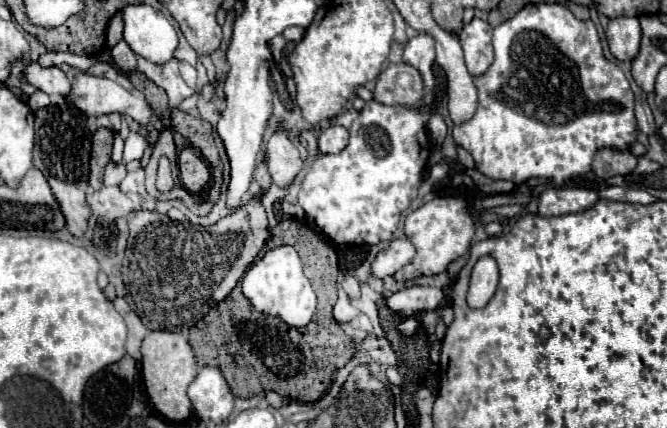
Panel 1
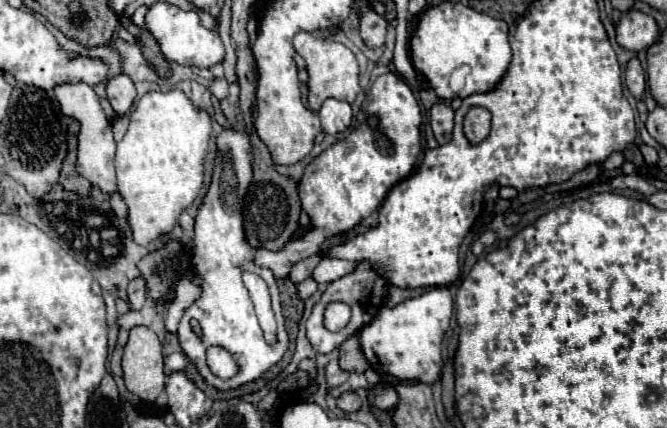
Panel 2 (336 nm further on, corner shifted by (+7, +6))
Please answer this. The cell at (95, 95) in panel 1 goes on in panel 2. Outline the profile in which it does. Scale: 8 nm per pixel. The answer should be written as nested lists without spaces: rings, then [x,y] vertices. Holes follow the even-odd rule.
[[[120,74],[116,78],[112,78],[108,84],[106,84],[106,96],[112,104],[112,108],[124,116],[130,108],[132,108],[132,102],[136,98],[136,88],[134,88],[134,82],[126,76],[126,74]]]

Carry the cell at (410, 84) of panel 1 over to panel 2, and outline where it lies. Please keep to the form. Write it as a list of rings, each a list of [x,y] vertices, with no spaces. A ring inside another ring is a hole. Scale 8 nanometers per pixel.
[[[436,104],[432,110],[432,128],[434,134],[438,134],[438,144],[446,144],[452,138],[452,128],[454,128],[454,110],[448,106],[440,106]]]

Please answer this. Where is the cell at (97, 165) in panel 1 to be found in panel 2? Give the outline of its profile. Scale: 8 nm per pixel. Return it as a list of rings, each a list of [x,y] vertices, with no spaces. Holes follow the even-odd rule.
[[[72,122],[70,128],[68,128],[68,154],[62,162],[62,172],[60,172],[60,178],[58,178],[58,184],[64,188],[64,190],[70,190],[70,192],[76,192],[80,196],[88,196],[90,194],[90,182],[84,180],[76,170],[74,170],[74,164],[76,164],[76,132],[80,130],[78,122]]]

